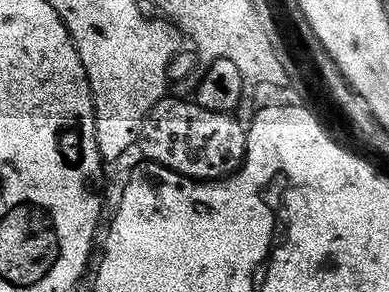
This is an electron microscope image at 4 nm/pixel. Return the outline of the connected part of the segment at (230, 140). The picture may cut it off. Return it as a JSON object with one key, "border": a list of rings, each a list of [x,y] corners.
{"border":[[[165,96],[146,116],[138,143],[138,150],[144,153],[143,157],[149,162],[157,162],[159,166],[165,166],[202,182],[215,182],[227,178],[229,174],[235,174],[244,163],[248,151],[248,131],[245,123],[240,123],[232,114],[207,110],[195,100],[183,102],[180,98],[172,97]]]}

